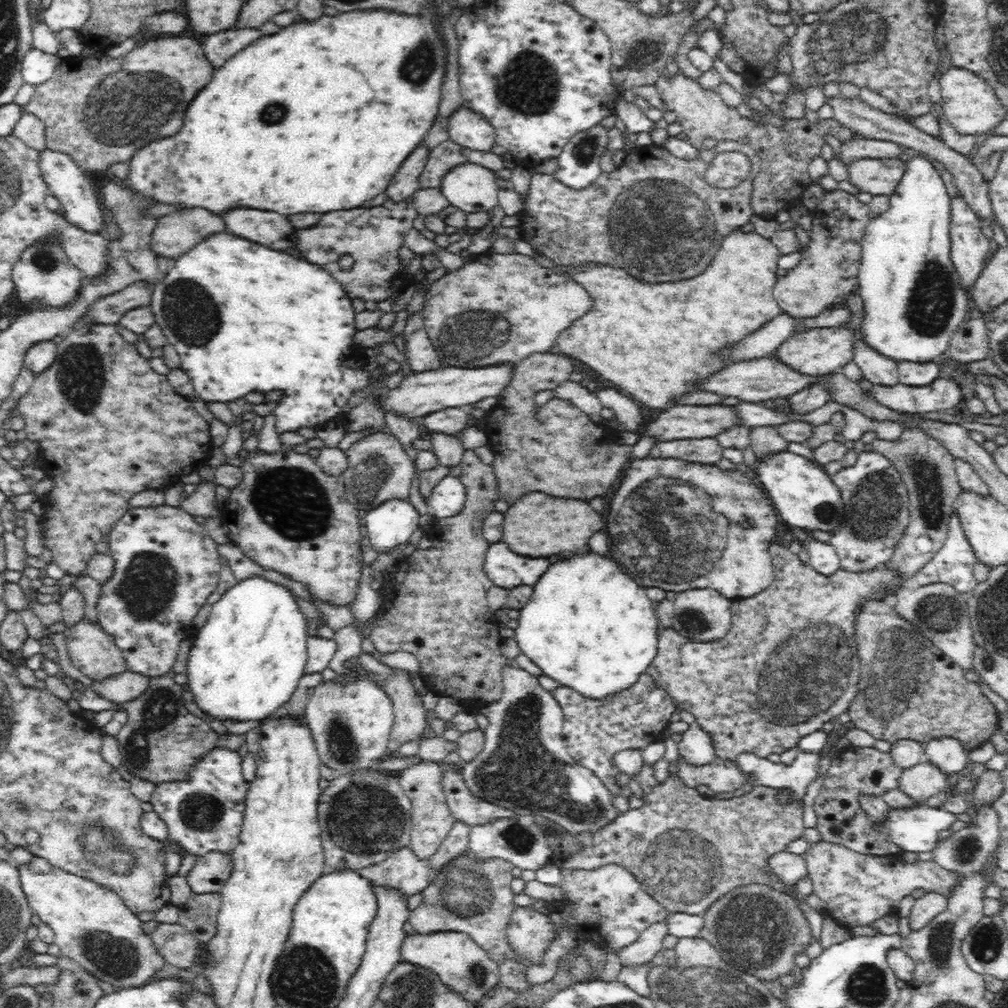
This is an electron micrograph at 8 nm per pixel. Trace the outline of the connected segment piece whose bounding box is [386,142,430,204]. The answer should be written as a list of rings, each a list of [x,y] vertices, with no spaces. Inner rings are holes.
[[[422,142],[419,148],[414,150],[407,161],[400,166],[386,190],[390,202],[400,204],[400,202],[404,202],[406,198],[411,198],[421,189],[420,174],[422,174],[428,161],[429,151],[428,146]]]

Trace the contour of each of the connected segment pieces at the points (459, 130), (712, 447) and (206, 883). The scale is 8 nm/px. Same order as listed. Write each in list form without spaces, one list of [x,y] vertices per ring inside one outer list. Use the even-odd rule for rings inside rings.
[[[459,108],[447,122],[449,139],[470,150],[488,152],[496,142],[496,131],[488,121],[470,109]]]
[[[686,438],[660,442],[651,449],[650,458],[677,458],[686,462],[715,465],[722,460],[724,447],[712,438]]]
[[[216,850],[199,856],[186,877],[192,893],[219,893],[234,870],[234,854]]]

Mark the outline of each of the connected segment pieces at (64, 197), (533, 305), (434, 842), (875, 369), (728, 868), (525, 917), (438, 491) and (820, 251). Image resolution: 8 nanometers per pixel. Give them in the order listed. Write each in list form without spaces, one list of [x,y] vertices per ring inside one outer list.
[[[46,147],[40,150],[40,164],[38,169],[44,175],[44,180],[48,183],[48,196],[55,196],[61,203],[61,213],[68,222],[80,229],[92,234],[104,234],[105,222],[101,204],[98,204],[99,196],[96,196],[94,184],[89,180],[88,172],[84,171],[78,163],[66,151],[52,150]]]
[[[489,252],[488,254],[484,253],[471,258],[468,263],[458,270],[446,273],[437,281],[434,281],[426,293],[421,315],[423,316],[429,339],[436,347],[436,352],[440,354],[442,367],[479,369],[496,365],[514,366],[516,363],[523,361],[527,356],[530,356],[530,354],[548,353],[548,350],[556,345],[556,336],[560,334],[560,330],[566,330],[576,318],[580,318],[580,314],[584,314],[584,310],[588,310],[588,306],[592,306],[592,300],[589,298],[586,289],[583,289],[582,286],[568,280],[568,277],[562,277],[558,273],[552,272],[552,269],[549,267],[538,265],[531,256],[516,252],[507,255]]]
[[[435,761],[414,764],[397,773],[400,787],[411,802],[411,844],[410,850],[420,859],[429,862],[435,852],[443,844],[445,836],[456,821],[445,804],[445,796],[441,790],[441,774],[443,766]]]
[[[849,321],[840,327],[852,333],[852,343],[854,343],[852,358],[866,379],[872,384],[883,384],[884,386],[900,383],[896,360],[880,354],[871,344],[868,344],[857,322]]]
[[[674,774],[670,775],[670,778],[662,784],[654,786],[650,792],[644,794],[642,797],[643,804],[638,806],[637,809],[628,809],[623,812],[619,817],[616,817],[614,822],[610,825],[606,825],[603,829],[600,829],[596,835],[593,836],[593,843],[591,846],[583,848],[576,854],[569,857],[558,859],[555,864],[559,868],[581,868],[582,870],[594,870],[606,865],[620,865],[625,869],[628,869],[638,881],[640,885],[646,888],[647,893],[658,901],[662,907],[664,907],[670,913],[672,912],[684,912],[686,914],[700,915],[718,898],[723,897],[726,893],[731,892],[737,886],[746,886],[752,883],[767,884],[772,889],[782,891],[783,893],[793,892],[800,899],[803,899],[801,894],[798,894],[796,890],[792,890],[790,886],[783,883],[771,870],[768,868],[769,855],[774,852],[786,851],[788,844],[793,840],[798,840],[804,836],[804,820],[802,814],[804,814],[804,804],[800,801],[792,802],[790,805],[778,805],[775,799],[777,794],[776,789],[754,787],[750,793],[744,794],[744,796],[738,796],[738,798],[730,798],[730,800],[715,800],[702,797],[698,794],[696,789],[688,787],[688,785],[682,783],[682,780]]]
[[[516,907],[508,926],[508,940],[515,951],[530,964],[540,965],[552,939],[553,924],[549,915],[533,908]]]
[[[445,476],[427,499],[430,513],[438,519],[458,514],[464,506],[466,489],[459,477]]]
[[[842,190],[826,191],[817,199],[810,215],[812,231],[808,233],[808,246],[800,250],[802,259],[794,268],[785,270],[783,276],[778,276],[773,288],[781,312],[797,318],[812,318],[824,310],[844,307],[848,298],[858,294],[862,241],[870,222],[877,217],[870,206]]]

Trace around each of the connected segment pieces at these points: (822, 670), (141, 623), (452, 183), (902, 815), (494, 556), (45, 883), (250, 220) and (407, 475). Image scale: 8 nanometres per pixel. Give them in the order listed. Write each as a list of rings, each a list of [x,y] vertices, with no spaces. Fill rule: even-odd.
[[[772,542],[769,553],[774,565],[775,579],[767,589],[760,591],[758,594],[732,601],[730,605],[731,627],[726,636],[719,638],[718,641],[703,642],[685,637],[672,627],[661,628],[658,635],[657,656],[645,671],[645,674],[648,674],[659,688],[662,688],[675,700],[679,711],[688,711],[694,715],[696,723],[712,739],[712,748],[717,756],[731,761],[740,753],[752,753],[762,758],[766,758],[768,754],[780,755],[789,748],[796,746],[798,740],[802,736],[806,736],[806,734],[818,730],[822,730],[827,734],[832,732],[834,729],[832,723],[839,720],[840,714],[851,708],[856,696],[860,695],[860,647],[856,643],[856,625],[859,612],[868,601],[886,601],[891,603],[894,594],[898,593],[898,590],[912,584],[911,579],[908,581],[904,574],[899,574],[899,570],[885,566],[860,572],[841,568],[834,574],[826,576],[816,572],[809,564],[802,564],[797,554],[792,553],[788,546],[778,542]]]
[[[166,504],[146,508],[129,507],[128,512],[126,512],[126,514],[124,514],[120,520],[117,520],[115,525],[112,526],[112,530],[110,530],[108,535],[110,556],[113,558],[113,570],[112,576],[110,576],[106,582],[101,583],[100,594],[98,594],[96,602],[96,610],[98,611],[96,624],[100,626],[102,631],[113,637],[113,643],[118,650],[121,651],[122,657],[125,661],[125,669],[127,671],[142,674],[144,677],[150,678],[164,676],[168,672],[172,672],[172,666],[174,666],[178,650],[164,650],[164,648],[162,648],[162,630],[164,630],[164,628],[166,628],[166,630],[170,630],[170,628],[172,628],[172,624],[174,624],[174,628],[170,630],[170,636],[174,638],[178,630],[182,632],[182,628],[190,624],[190,618],[192,618],[192,616],[194,616],[194,614],[196,614],[198,610],[202,608],[203,604],[206,604],[206,598],[208,598],[208,596],[210,596],[210,594],[216,590],[218,580],[220,580],[220,570],[222,570],[222,565],[220,565],[219,559],[220,555],[218,549],[216,549],[217,544],[204,533],[204,527],[196,523],[191,514],[188,514],[188,512],[186,512],[180,506],[173,507]],[[178,604],[180,604],[180,606],[188,606],[188,608],[192,608],[192,606],[194,606],[194,614],[186,614],[182,608],[178,608]]]
[[[462,164],[444,176],[440,188],[451,206],[467,213],[492,213],[498,206],[495,172],[478,164]]]
[[[913,805],[902,807],[889,807],[888,814],[884,818],[868,818],[872,829],[876,829],[876,834],[884,837],[893,845],[908,852],[931,852],[938,842],[938,834],[942,830],[950,829],[951,825],[957,821],[957,814],[945,811],[940,805]]]
[[[489,543],[485,554],[484,572],[500,588],[534,586],[538,578],[548,570],[550,562],[546,558],[524,558],[508,550],[506,543]]]
[[[36,856],[29,865],[19,866],[19,875],[29,907],[53,931],[55,943],[58,944],[62,956],[72,958],[75,967],[89,971],[103,985],[120,989],[140,987],[152,980],[157,971],[168,969],[164,958],[156,952],[150,935],[143,932],[143,922],[116,893],[92,881],[88,882],[88,879],[64,872],[52,866],[46,859]]]
[[[232,208],[224,212],[222,218],[232,234],[252,238],[252,242],[272,246],[274,250],[288,250],[292,246],[294,228],[282,214],[250,208]]]
[[[391,432],[370,434],[353,444],[345,453],[350,467],[340,474],[344,479],[344,496],[358,510],[368,512],[392,499],[409,500],[413,478],[418,470]]]

